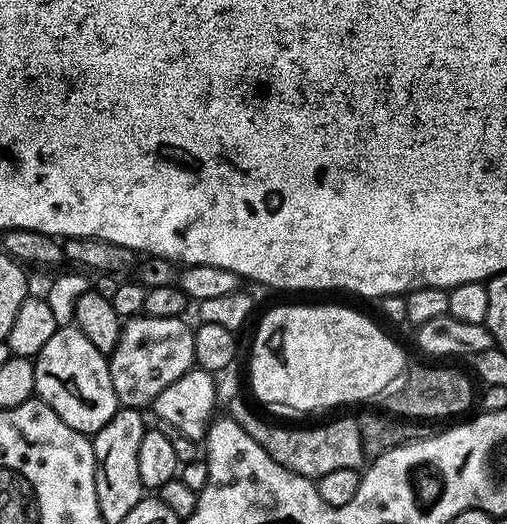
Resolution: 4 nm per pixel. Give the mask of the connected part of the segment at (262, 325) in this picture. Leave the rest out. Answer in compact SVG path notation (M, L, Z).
M277 305L257 325L257 334L253 337L253 354L249 357L249 385L261 405L268 407L272 401L285 401L285 405L300 409L314 409L320 405L333 405L333 401L353 401L361 397L369 397L369 393L384 394L385 388L402 373L406 372L405 353L372 321L345 305Z

